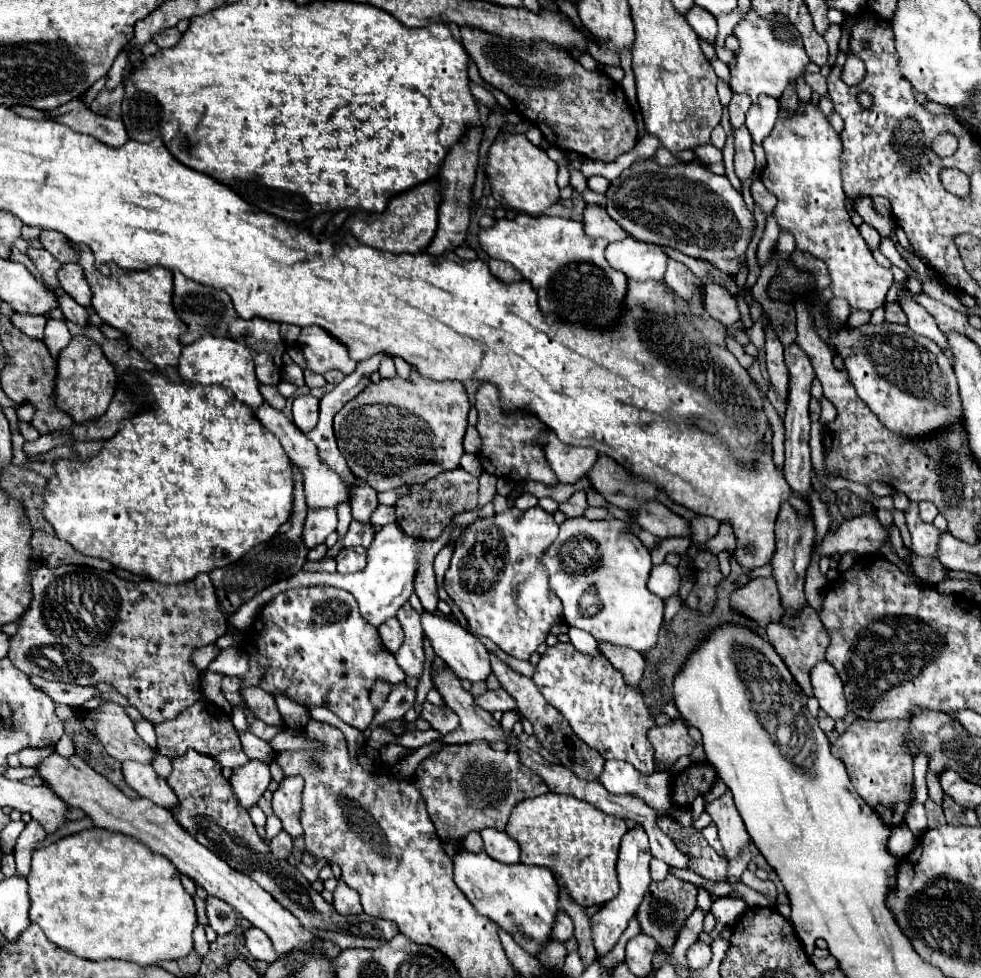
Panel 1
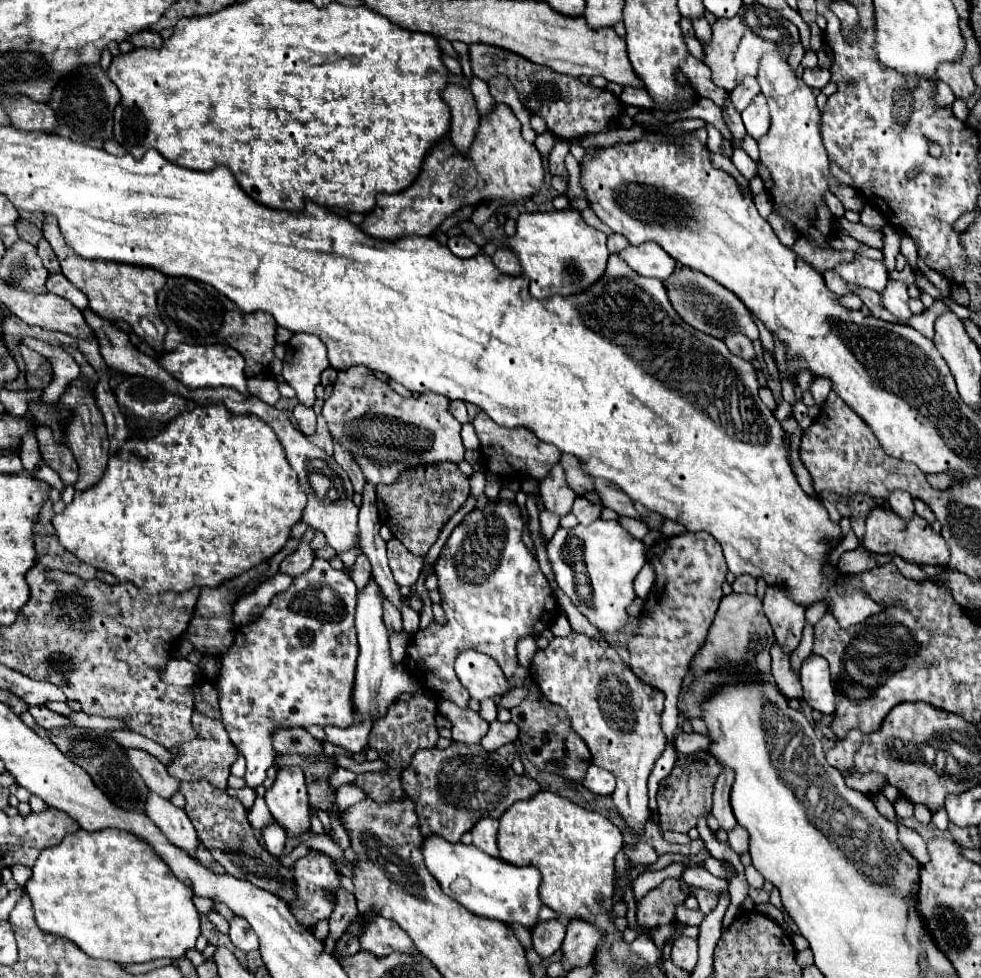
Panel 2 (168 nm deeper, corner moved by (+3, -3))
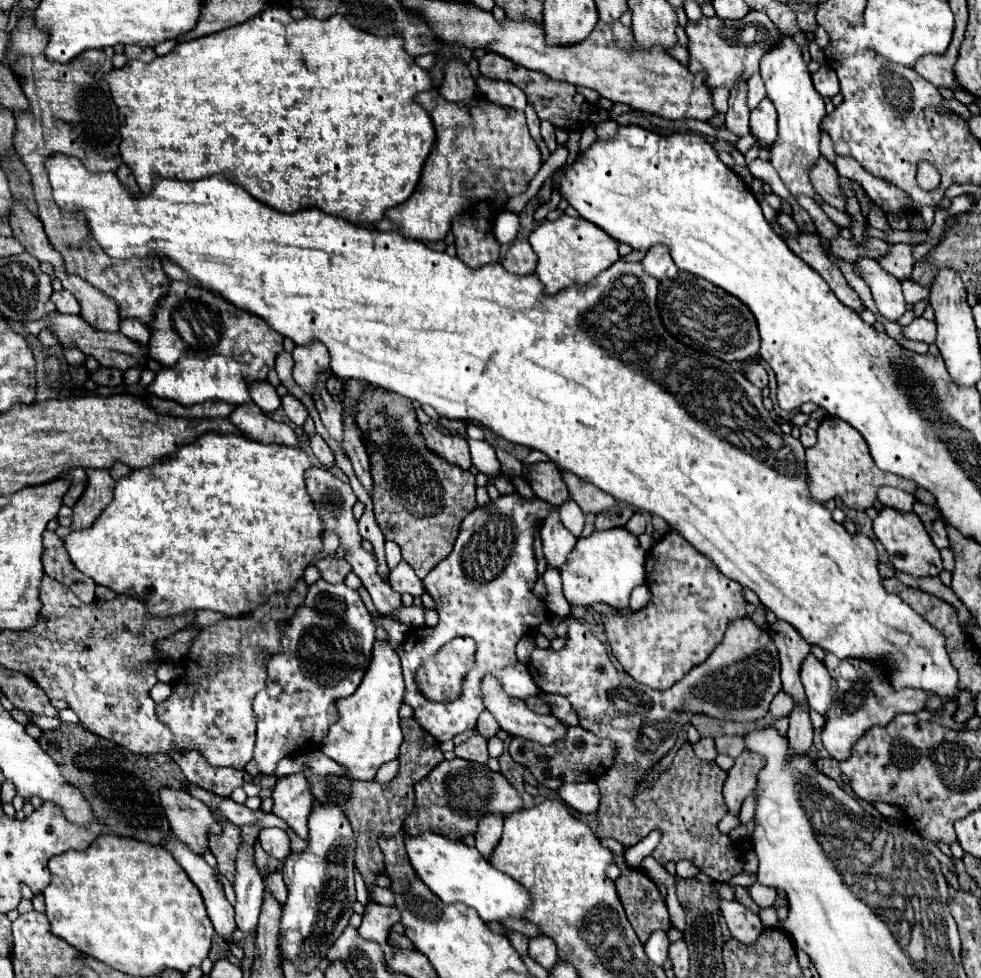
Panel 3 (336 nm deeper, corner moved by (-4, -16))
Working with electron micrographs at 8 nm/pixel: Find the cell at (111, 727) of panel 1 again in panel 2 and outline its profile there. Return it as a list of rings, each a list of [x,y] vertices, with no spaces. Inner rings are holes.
[[[121,747],[121,751],[125,751],[125,757],[129,759],[129,763],[133,765],[133,769],[143,777],[145,785],[155,791],[157,795],[171,799],[173,793],[177,793],[179,789],[179,781],[169,777],[165,765],[153,757],[151,753],[143,751],[143,749],[129,749],[129,747]]]

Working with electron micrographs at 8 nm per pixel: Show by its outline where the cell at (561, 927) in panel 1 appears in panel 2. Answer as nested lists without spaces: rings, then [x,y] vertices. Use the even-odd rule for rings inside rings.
[[[557,919],[551,921],[541,921],[533,931],[533,949],[541,955],[541,957],[551,957],[563,943],[565,937],[565,925]]]

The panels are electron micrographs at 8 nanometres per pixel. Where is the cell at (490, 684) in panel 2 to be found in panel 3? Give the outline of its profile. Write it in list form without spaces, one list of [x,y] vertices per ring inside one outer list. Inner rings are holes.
[[[492,676],[484,678],[482,690],[486,710],[492,712],[492,716],[506,734],[520,736],[524,740],[532,740],[544,746],[564,740],[566,732],[564,722],[560,722],[552,714],[550,716],[534,714],[522,700],[506,696]]]

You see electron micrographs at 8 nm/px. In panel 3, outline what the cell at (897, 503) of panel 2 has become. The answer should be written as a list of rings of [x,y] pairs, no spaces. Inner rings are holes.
[[[880,486],[876,494],[878,494],[878,500],[884,506],[892,506],[892,508],[898,508],[898,510],[904,510],[904,512],[912,512],[912,504],[916,500],[912,494],[908,494],[904,490],[890,488],[890,486]]]

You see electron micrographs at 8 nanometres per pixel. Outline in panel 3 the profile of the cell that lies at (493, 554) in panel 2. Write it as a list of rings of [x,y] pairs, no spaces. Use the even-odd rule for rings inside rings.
[[[516,492],[498,496],[486,506],[478,506],[462,520],[460,534],[450,556],[432,568],[426,578],[422,578],[424,590],[436,602],[440,620],[434,628],[424,626],[416,632],[408,632],[404,642],[396,648],[396,654],[400,656],[406,684],[404,704],[414,710],[420,726],[428,728],[438,742],[452,740],[456,734],[476,728],[476,720],[480,712],[484,712],[484,708],[478,708],[478,694],[482,694],[480,686],[486,674],[494,676],[512,698],[524,700],[538,694],[526,664],[518,662],[514,650],[516,642],[524,634],[534,634],[536,626],[548,618],[546,604],[532,594],[532,586],[538,580],[534,534],[536,528],[540,528],[540,524],[548,518],[548,512],[552,512],[550,504],[544,504],[542,500],[526,500]],[[456,636],[470,636],[476,640],[476,664],[468,672],[462,686],[462,696],[458,700],[450,704],[428,702],[416,688],[416,668],[424,658],[434,656],[448,640]]]

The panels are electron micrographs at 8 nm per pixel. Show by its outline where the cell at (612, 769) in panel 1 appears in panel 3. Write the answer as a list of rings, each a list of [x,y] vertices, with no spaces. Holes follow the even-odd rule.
[[[582,782],[582,784],[562,784],[558,790],[558,796],[574,810],[582,814],[592,814],[598,810],[600,804],[600,792],[594,782]]]

